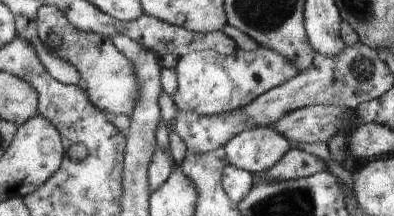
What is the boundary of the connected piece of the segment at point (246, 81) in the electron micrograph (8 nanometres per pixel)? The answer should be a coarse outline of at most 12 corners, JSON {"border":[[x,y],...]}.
{"border":[[260,46],[178,59],[181,112],[235,112],[299,70]]}

